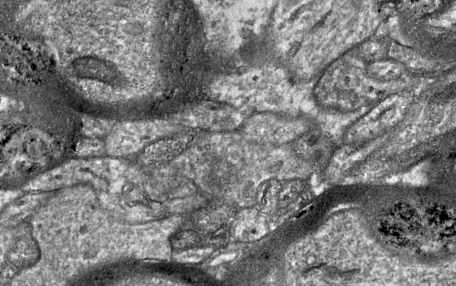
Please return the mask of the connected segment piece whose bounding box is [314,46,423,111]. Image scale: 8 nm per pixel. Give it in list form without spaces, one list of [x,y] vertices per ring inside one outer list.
[[[358,46],[332,62],[322,71],[314,88],[314,96],[318,104],[324,108],[353,111],[363,105],[377,104],[392,94],[410,90],[415,86],[415,76],[423,76],[410,74],[406,70],[406,73],[396,79],[383,81],[370,77],[367,73],[367,65],[368,63],[359,55]]]

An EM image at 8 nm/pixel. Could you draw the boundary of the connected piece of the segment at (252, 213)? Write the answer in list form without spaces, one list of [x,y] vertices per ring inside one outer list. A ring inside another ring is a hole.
[[[256,206],[239,209],[229,227],[230,242],[251,243],[270,233],[267,217]]]

